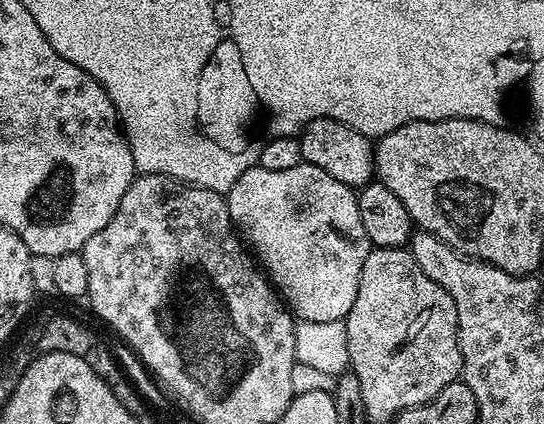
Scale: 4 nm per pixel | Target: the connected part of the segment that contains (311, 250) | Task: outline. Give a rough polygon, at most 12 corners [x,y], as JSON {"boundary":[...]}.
{"boundary":[[244,170],[231,224],[299,321],[345,320],[372,247],[355,189]]}

